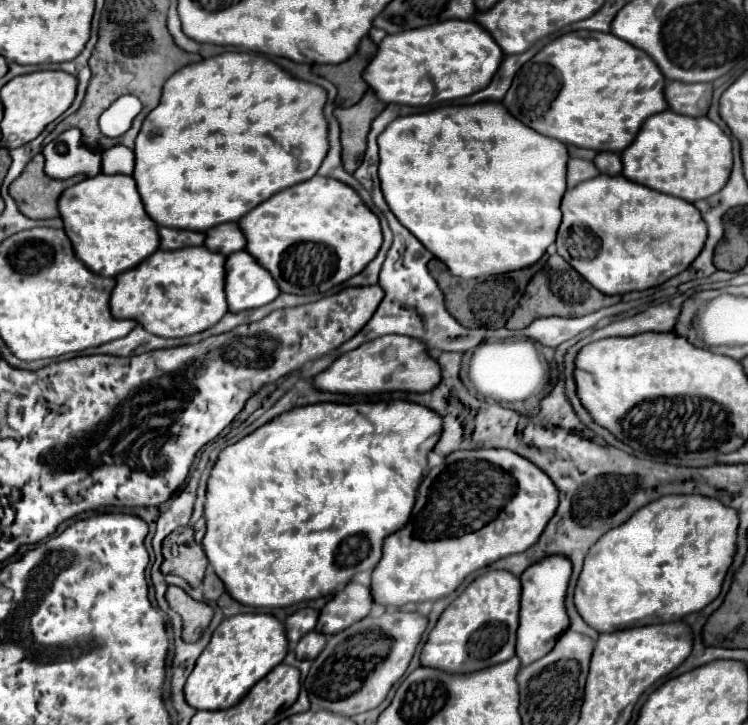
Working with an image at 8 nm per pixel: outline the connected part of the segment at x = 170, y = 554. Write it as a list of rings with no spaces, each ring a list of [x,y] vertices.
[[[190,526],[178,528],[164,540],[164,574],[176,574],[186,580],[192,588],[202,584],[208,560],[204,550],[194,542],[194,532]]]

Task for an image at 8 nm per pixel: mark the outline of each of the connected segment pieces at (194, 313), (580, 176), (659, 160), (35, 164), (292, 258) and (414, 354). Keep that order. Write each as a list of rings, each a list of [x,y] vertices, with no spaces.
[[[182,248],[182,250],[158,250],[148,260],[138,264],[136,268],[120,274],[116,278],[116,286],[110,298],[110,312],[116,318],[132,318],[146,332],[160,338],[184,338],[198,334],[210,326],[214,326],[226,312],[226,294],[224,294],[224,256],[218,252],[208,252],[208,248]]]
[[[570,158],[568,160],[568,188],[574,188],[576,184],[590,180],[598,174],[600,174],[600,170],[590,160],[582,160],[582,158]]]
[[[664,110],[650,116],[642,124],[634,142],[620,154],[620,158],[622,158],[622,176],[626,176],[628,180],[646,184],[652,190],[658,190],[658,192],[664,192],[664,194],[670,194],[688,202],[696,202],[696,200],[716,194],[726,184],[732,170],[732,142],[720,130],[720,126],[708,120],[706,116],[692,118],[692,116],[676,114],[672,110]]]
[[[36,154],[26,170],[8,186],[10,196],[14,198],[18,210],[28,216],[28,218],[56,218],[58,216],[58,208],[56,208],[56,200],[58,196],[78,184],[82,180],[82,176],[74,176],[70,180],[52,180],[44,174],[44,156]]]
[[[322,176],[274,194],[238,224],[246,238],[248,254],[270,272],[280,292],[298,296],[324,294],[360,274],[382,244],[378,216],[350,186]]]
[[[382,336],[364,346],[342,354],[324,372],[316,374],[312,386],[330,394],[370,396],[384,392],[430,392],[440,382],[440,366],[426,354],[420,340],[408,336]]]

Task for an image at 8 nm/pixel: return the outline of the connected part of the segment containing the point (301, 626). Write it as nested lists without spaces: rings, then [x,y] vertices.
[[[304,608],[304,610],[298,610],[292,616],[288,616],[288,620],[286,620],[286,638],[288,638],[290,648],[296,646],[296,642],[304,634],[314,630],[316,620],[318,620],[318,610],[314,610],[314,608]]]

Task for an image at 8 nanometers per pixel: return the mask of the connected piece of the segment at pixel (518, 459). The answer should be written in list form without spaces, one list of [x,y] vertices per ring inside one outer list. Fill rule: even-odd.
[[[480,448],[448,454],[438,468],[432,468],[422,478],[406,526],[384,538],[382,558],[372,572],[372,600],[386,608],[400,608],[410,602],[434,602],[452,594],[468,574],[510,554],[520,554],[536,544],[548,520],[554,516],[556,506],[558,490],[552,480],[516,452]]]

